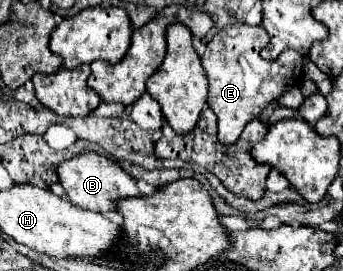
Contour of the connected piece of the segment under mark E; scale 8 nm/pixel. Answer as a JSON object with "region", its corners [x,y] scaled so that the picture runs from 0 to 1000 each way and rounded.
{"region":[[[679,85],[621,129],[586,210],[598,277],[609,292],[603,380],[633,424],[633,506],[650,535],[685,528],[726,446],[749,439],[778,387],[802,380],[837,328],[883,299],[883,203],[837,181],[808,218],[778,225],[755,203],[778,151],[784,129],[761,92],[738,100],[714,85]]]}

